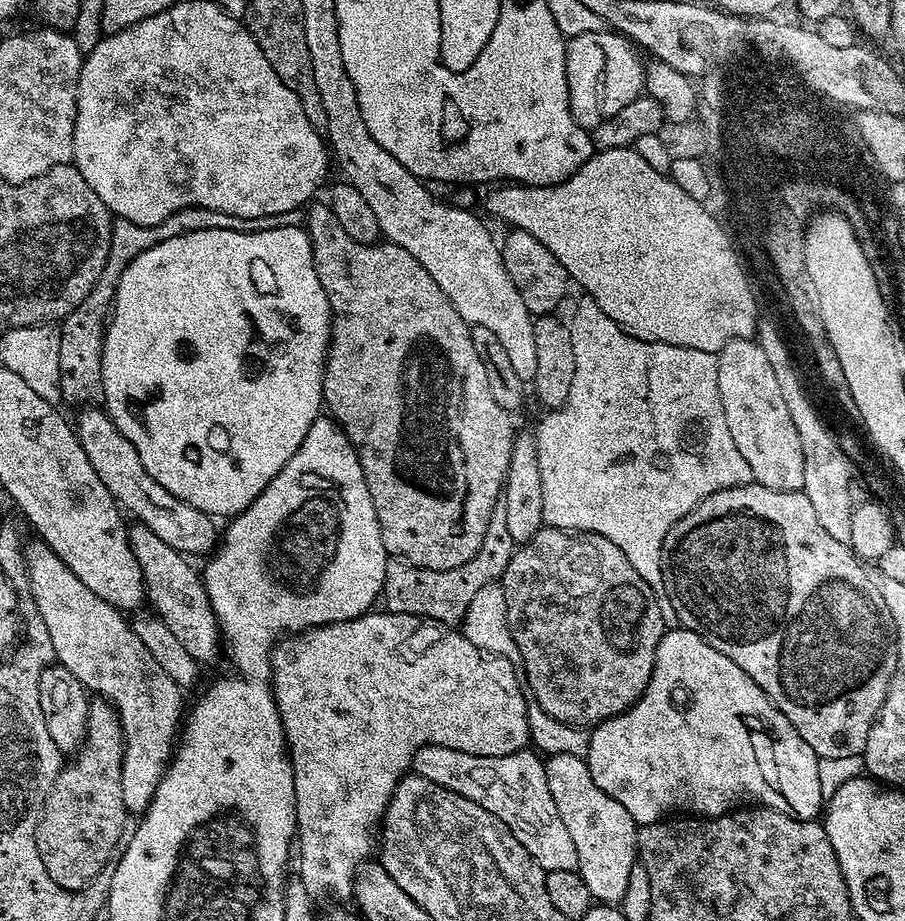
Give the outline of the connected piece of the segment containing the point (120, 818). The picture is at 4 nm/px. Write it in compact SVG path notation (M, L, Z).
M103 698L93 699L88 706L88 725L84 742L71 757L72 764L65 763L61 767L36 827L38 858L42 858L42 866L46 866L46 874L50 874L50 878L54 878L54 882L67 892L78 892L81 888L87 888L113 863L125 839L124 823L130 820L130 814L122 802L123 758L124 735L116 709Z

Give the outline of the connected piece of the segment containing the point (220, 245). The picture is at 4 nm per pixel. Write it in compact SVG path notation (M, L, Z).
M303 227L275 228L261 232L234 230L198 230L178 238L166 238L150 250L142 250L126 270L116 287L116 298L110 313L108 333L104 335L102 354L103 407L118 426L122 438L138 450L138 458L154 478L166 486L174 498L182 498L194 510L202 510L213 518L231 518L244 512L266 490L278 470L294 458L294 450L302 446L302 438L322 414L324 402L324 363L328 361L328 346L332 339L332 307L318 282L312 261L312 243Z

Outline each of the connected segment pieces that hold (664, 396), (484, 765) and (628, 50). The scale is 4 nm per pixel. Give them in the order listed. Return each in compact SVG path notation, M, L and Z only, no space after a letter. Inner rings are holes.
M581 298L572 312L572 320L568 324L570 342L574 346L574 382L570 386L570 398L560 408L549 411L548 416L540 420L540 425L534 428L536 449L538 450L538 474L542 476L542 518L550 528L562 528L565 532L593 532L602 538L610 538L614 546L626 554L630 566L642 574L642 578L658 594L663 593L664 579L660 563L662 562L662 542L666 534L698 502L702 502L710 494L718 490L726 490L734 486L753 483L752 471L746 458L734 446L734 437L730 435L730 426L726 426L726 410L722 410L722 394L718 394L718 374L716 373L717 353L706 350L694 350L686 346L670 346L660 340L639 340L618 327L613 320L602 314L598 302Z
M427 744L416 751L414 764L415 775L430 778L430 782L462 794L470 802L478 802L482 810L490 810L494 818L506 822L514 838L526 846L534 862L538 862L545 873L554 870L577 871L578 850L574 850L574 841L570 839L562 818L558 818L558 806L554 806L554 797L550 795L544 760L535 751L479 756L466 754L466 750L450 750L450 746Z
M605 30L578 34L567 41L564 53L566 54L566 82L570 94L570 110L576 121L584 128L595 130L602 122L606 122L606 118L614 118L618 110L630 106L630 102L637 100L645 91L645 61L640 61L641 53L636 45L618 32Z

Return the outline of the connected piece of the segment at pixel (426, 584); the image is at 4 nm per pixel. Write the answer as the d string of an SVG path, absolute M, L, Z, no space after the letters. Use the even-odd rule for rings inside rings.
M501 502L494 506L494 514L478 554L474 554L466 566L454 566L454 570L426 570L422 566L407 564L405 560L389 559L382 593L383 607L398 614L420 616L425 622L435 622L441 626L459 625L474 594L488 588L491 580L499 581L503 577L506 566L510 566L513 551L510 530L506 527L506 506Z

